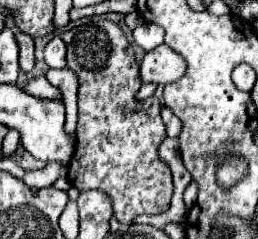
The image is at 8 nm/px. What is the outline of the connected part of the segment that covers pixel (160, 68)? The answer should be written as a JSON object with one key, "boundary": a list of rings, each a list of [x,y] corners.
{"boundary":[[[166,44],[156,46],[154,50],[146,52],[140,62],[140,80],[154,82],[154,84],[168,84],[174,82],[186,72],[186,64],[178,52],[170,50]]]}

